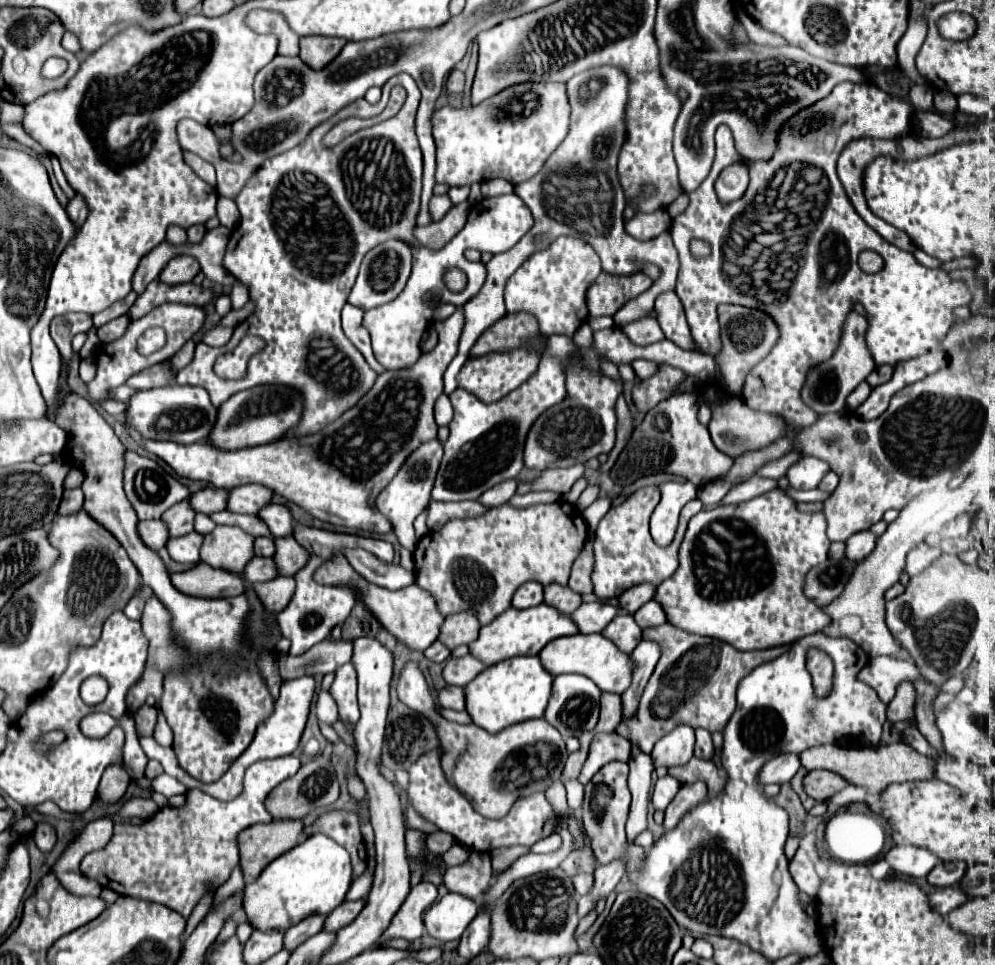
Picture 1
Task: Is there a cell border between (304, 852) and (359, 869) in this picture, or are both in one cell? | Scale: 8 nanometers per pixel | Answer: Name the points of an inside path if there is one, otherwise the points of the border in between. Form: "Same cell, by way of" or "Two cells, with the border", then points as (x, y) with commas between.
Two cells, with the border (306, 836), (320, 833), (342, 845), (351, 856), (353, 881)

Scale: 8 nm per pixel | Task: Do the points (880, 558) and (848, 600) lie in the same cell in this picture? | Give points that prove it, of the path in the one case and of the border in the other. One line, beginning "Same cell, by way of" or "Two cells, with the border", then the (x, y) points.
Same cell, by way of (867, 581)

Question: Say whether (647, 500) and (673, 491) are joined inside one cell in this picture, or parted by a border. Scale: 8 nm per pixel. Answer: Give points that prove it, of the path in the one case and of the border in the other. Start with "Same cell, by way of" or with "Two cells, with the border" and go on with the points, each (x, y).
Two cells, with the border (658, 485), (658, 488), (660, 488), (660, 501), (650, 518), (650, 533), (652, 535), (652, 538), (654, 539)

